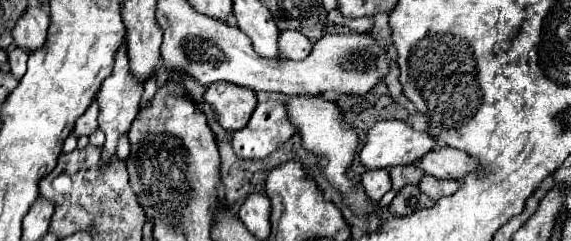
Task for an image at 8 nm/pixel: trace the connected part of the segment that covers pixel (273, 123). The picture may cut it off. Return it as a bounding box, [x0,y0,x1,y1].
[233,100,295,160]

